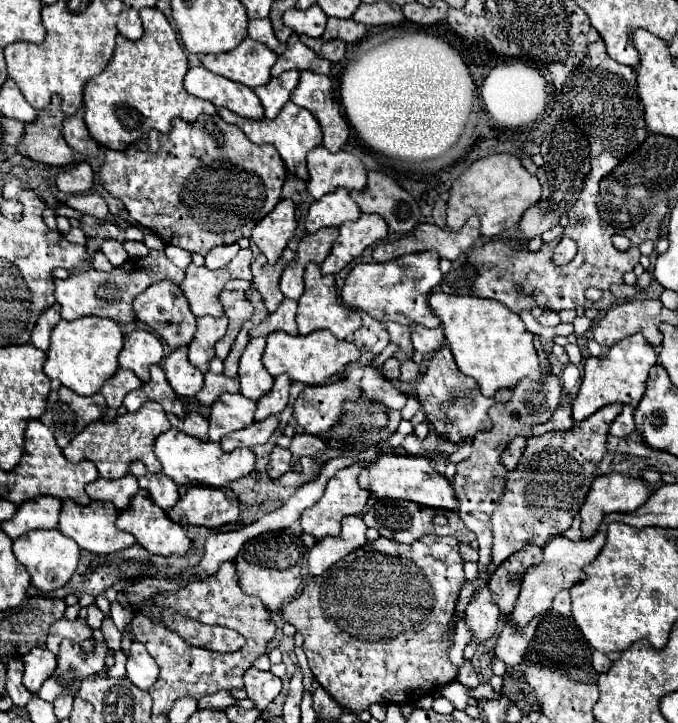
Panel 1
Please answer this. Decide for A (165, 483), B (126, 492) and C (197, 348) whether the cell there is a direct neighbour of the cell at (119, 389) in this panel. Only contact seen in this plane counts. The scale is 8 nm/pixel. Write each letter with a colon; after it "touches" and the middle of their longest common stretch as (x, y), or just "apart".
A: apart
B: apart
C: apart

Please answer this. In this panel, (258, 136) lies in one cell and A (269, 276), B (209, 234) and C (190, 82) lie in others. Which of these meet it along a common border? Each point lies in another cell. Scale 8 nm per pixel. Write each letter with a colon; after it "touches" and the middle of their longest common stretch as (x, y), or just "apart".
A: apart
B: touches (255, 142)
C: touches (239, 114)

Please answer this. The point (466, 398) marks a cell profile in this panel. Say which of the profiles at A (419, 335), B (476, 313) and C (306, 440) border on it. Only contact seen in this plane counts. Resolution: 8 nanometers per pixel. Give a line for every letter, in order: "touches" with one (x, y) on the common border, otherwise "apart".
A: touches (437, 349)
B: touches (471, 377)
C: apart

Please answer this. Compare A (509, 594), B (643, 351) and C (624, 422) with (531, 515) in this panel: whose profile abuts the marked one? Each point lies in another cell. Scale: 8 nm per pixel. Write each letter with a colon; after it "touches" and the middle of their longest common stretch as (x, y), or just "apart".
A: touches (515, 551)
B: touches (598, 411)
C: touches (614, 418)

